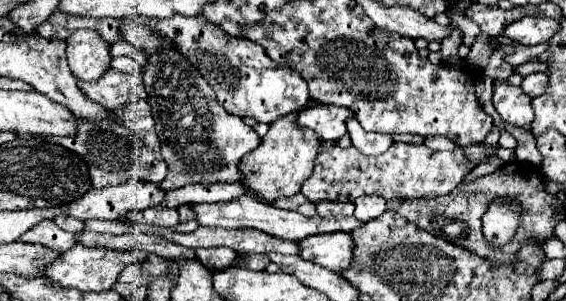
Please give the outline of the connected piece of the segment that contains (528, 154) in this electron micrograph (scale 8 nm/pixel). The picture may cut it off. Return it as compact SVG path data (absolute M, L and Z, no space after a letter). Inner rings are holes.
M507 123L505 125L505 131L511 133L515 139L517 139L517 149L515 149L515 155L519 161L527 161L527 163L533 163L533 165L539 165L541 163L541 155L537 153L537 147L535 147L535 137L523 129L517 129L517 127L511 127Z

